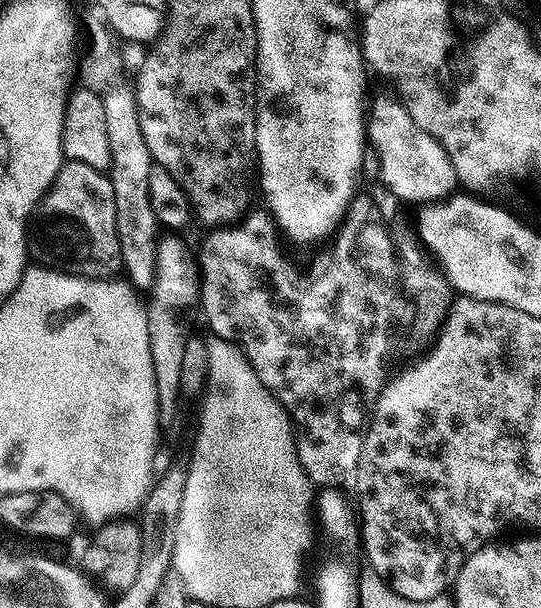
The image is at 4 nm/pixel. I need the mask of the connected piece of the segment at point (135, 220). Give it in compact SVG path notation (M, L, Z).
M98 19L89 25L89 46L85 49L85 58L81 61L81 77L84 88L94 89L101 96L103 115L107 121L107 143L111 149L107 176L115 191L115 223L119 231L119 247L121 248L121 264L124 276L134 290L152 290L153 281L157 278L157 245L159 242L159 222L151 207L151 191L147 181L151 179L151 171L155 162L151 151L147 151L147 143L143 139L143 131L139 127L139 111L137 110L137 94L134 86L125 78L121 70L121 53L117 50L118 42L104 20Z

